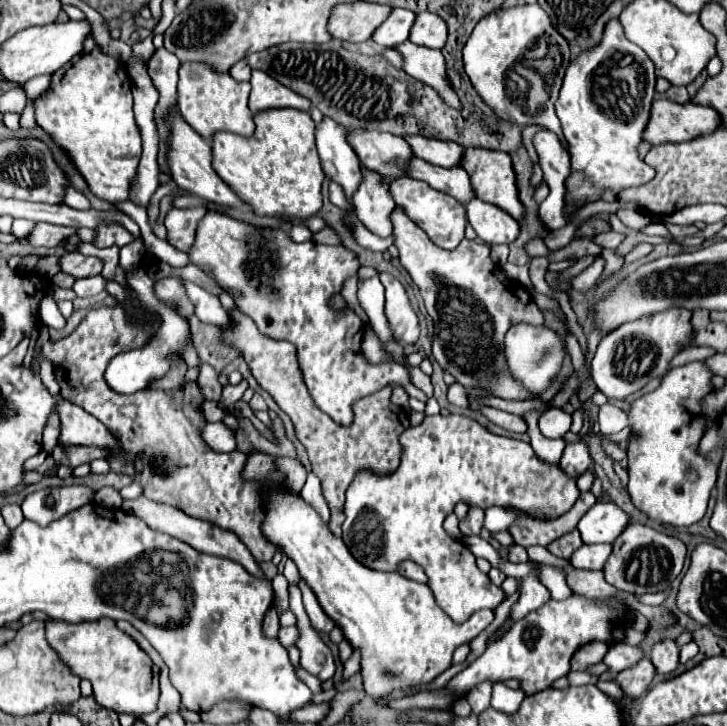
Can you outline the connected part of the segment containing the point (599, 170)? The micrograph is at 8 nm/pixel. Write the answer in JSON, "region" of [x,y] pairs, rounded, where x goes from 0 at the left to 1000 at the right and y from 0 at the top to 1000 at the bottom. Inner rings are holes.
{"region":[[[851,23],[840,26],[832,34],[824,62],[810,65],[796,73],[794,81],[777,98],[774,120],[769,136],[763,139],[766,161],[772,164],[774,186],[783,194],[783,213],[785,213],[785,241],[780,244],[780,280],[791,280],[791,285],[802,282],[805,277],[821,277],[829,260],[843,260],[846,266],[860,258],[876,258],[893,252],[901,244],[901,236],[887,227],[876,216],[876,200],[882,197],[882,183],[887,178],[887,167],[893,161],[895,139],[901,131],[901,90],[876,62],[871,62],[857,43]]]}

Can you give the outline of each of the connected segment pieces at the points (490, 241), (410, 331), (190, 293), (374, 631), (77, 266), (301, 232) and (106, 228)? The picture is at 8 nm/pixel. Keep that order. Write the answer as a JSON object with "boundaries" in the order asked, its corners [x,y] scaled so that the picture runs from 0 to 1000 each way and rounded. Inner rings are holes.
{"boundaries":[[[[651,274],[640,288],[645,310],[656,318],[656,326],[664,329],[673,340],[700,337],[717,321],[717,310],[706,299],[700,299],[700,293],[681,282],[673,282],[662,274]]],[[[524,376],[524,390],[530,393],[530,434],[541,450],[541,459],[554,472],[571,472],[576,467],[576,442],[554,393],[535,376]]],[[[252,387],[252,398],[254,398],[257,409],[263,412],[263,417],[268,423],[268,434],[276,442],[309,450],[309,445],[315,439],[315,431],[307,426],[307,420],[301,417],[301,412],[296,406],[290,406],[287,401],[282,401],[279,395],[274,395],[263,387]]],[[[384,671],[367,676],[362,734],[409,775],[414,795],[436,820],[444,842],[472,866],[486,894],[497,894],[499,946],[510,960],[598,935],[620,916],[623,897],[653,880],[681,853],[678,839],[662,839],[640,858],[623,858],[598,831],[587,806],[557,798],[549,789],[502,781],[480,762],[472,742],[458,740],[444,726],[442,712],[425,693]]],[[[89,348],[84,357],[84,371],[103,384],[111,384],[114,379],[136,379],[139,376],[139,357],[133,354],[117,354],[111,348]]],[[[403,310],[403,313],[398,315],[398,324],[400,324],[400,329],[409,332],[409,335],[428,332],[428,326],[431,326],[431,321],[422,315],[420,310]]],[[[142,307],[139,313],[131,315],[131,332],[128,332],[128,337],[133,337],[136,342],[160,337],[168,342],[175,335],[180,335],[180,332],[183,332],[183,324],[169,310]]]]}

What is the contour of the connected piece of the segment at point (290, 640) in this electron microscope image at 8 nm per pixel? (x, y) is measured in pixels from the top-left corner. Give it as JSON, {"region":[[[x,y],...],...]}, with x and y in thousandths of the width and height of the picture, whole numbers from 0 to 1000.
{"region":[[[389,864],[389,866],[384,869],[381,880],[384,880],[392,891],[400,891],[400,888],[406,888],[409,880],[411,880],[411,866],[409,866],[409,864]]]}

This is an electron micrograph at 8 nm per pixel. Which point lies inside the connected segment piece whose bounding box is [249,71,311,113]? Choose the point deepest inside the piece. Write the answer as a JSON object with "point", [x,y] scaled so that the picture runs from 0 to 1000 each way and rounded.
{"point":[366,128]}

